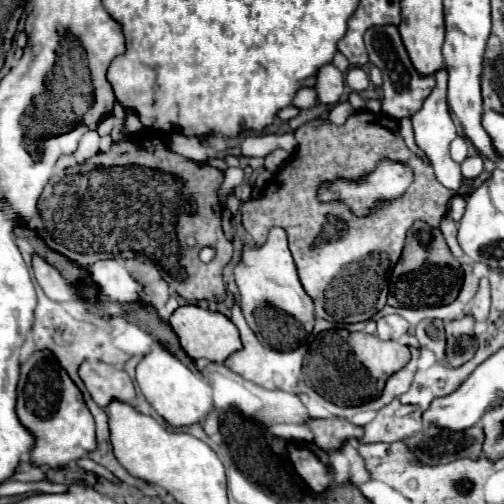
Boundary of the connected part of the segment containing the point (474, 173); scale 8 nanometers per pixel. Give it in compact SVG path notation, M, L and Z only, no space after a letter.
M478 155L468 157L468 159L462 163L462 175L464 175L466 179L476 179L476 177L482 173L482 169L484 169L484 161L482 161Z

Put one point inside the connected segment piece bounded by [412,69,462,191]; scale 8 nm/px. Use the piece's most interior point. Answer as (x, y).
(434, 129)

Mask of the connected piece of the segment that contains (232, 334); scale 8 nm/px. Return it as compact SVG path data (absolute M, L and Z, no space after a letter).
M184 305L178 307L170 319L168 319L172 331L178 335L182 349L186 351L186 355L190 359L208 359L208 361L216 361L222 363L228 355L232 355L234 351L238 351L240 345L240 337L238 337L238 329L234 327L234 323L224 317L218 311L208 311L208 309L200 309L196 305Z

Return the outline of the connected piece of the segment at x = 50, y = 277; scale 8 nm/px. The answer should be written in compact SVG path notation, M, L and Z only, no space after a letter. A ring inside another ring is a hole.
M36 253L32 255L32 269L34 269L34 277L36 277L38 285L50 299L54 299L54 301L70 301L72 299L72 289L66 287L64 277L56 269L52 273L50 263L46 263Z

